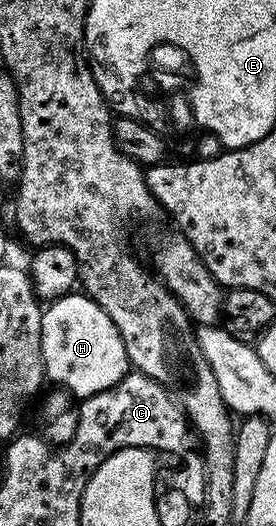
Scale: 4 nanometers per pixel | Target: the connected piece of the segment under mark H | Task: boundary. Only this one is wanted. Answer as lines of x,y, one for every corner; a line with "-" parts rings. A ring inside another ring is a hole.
68,294
52,300
43,308
41,322
41,350
43,351
43,370
48,381
60,389
66,390
72,397
86,398
95,396
101,390
109,390
129,371
125,342
121,342
121,334
117,326
113,326
113,318
97,306
97,302
86,294

